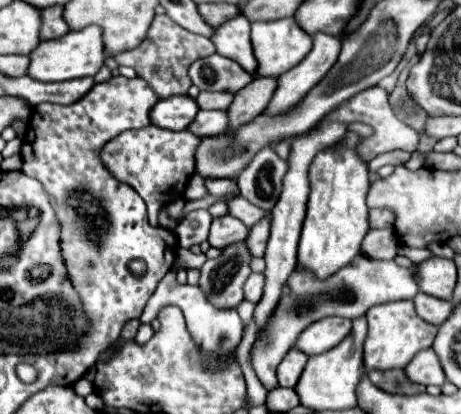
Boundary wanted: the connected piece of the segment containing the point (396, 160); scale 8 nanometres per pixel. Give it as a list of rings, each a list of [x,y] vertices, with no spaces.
[[[400,150],[388,152],[388,154],[380,154],[380,156],[376,156],[376,158],[368,164],[368,170],[370,170],[372,174],[376,174],[376,170],[378,170],[380,166],[384,166],[384,164],[394,164],[394,166],[398,166],[398,164],[404,164],[408,158],[410,158],[410,154],[408,154],[408,152],[400,152]]]

